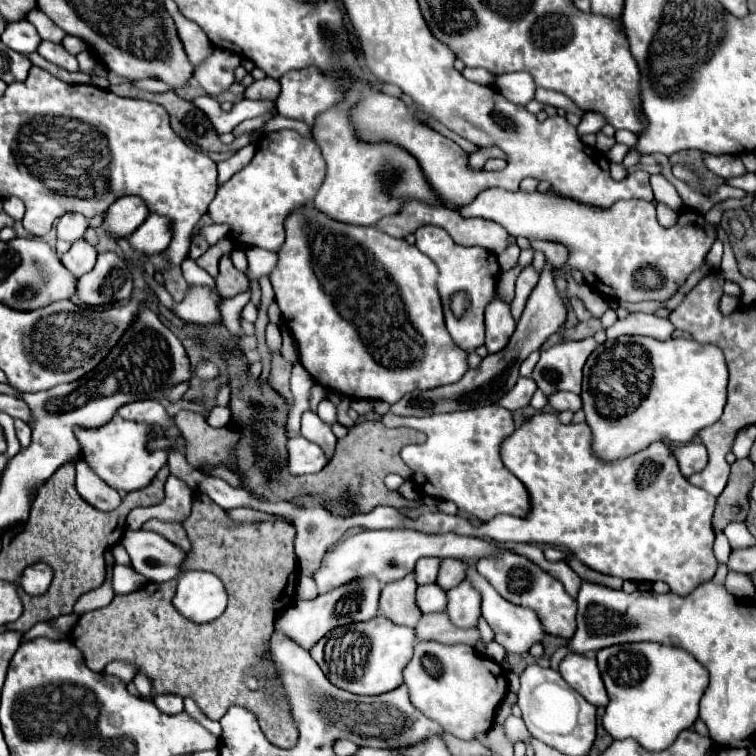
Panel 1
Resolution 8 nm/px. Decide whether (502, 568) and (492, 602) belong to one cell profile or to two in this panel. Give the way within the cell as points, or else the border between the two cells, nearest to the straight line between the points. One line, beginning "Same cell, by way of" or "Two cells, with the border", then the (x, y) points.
Two cells, with the border (473, 566), (506, 601), (510, 601), (514, 605), (534, 609), (538, 617), (541, 618), (541, 622), (545, 625), (547, 634)

